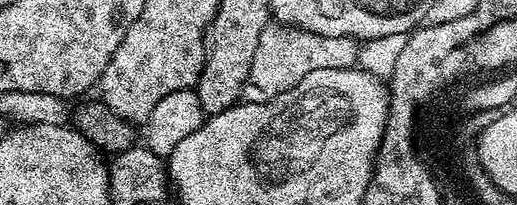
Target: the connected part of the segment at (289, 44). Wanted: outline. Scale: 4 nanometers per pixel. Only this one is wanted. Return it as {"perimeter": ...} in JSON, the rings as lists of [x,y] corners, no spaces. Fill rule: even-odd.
{"perimeter":[[[272,22],[261,30],[261,42],[257,42],[257,54],[253,54],[254,67],[251,69],[247,84],[243,88],[242,99],[247,102],[262,102],[278,96],[286,88],[291,88],[305,74],[313,70],[326,68],[353,68],[359,62],[360,41],[352,36],[322,36],[304,32],[301,28],[284,26]],[[270,40],[275,40],[275,64],[267,65],[267,47]]]}

